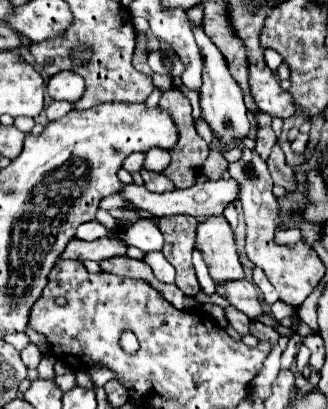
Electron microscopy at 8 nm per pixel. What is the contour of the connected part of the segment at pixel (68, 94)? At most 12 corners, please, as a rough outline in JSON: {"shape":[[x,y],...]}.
{"shape":[[75,72],[51,76],[47,92],[53,100],[75,102],[85,82]]}

